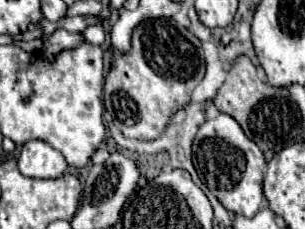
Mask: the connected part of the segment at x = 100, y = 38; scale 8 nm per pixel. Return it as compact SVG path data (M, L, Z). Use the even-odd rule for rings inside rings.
M91 24L83 30L83 38L89 42L89 44L95 44L95 46L101 46L105 42L105 30L101 24Z

